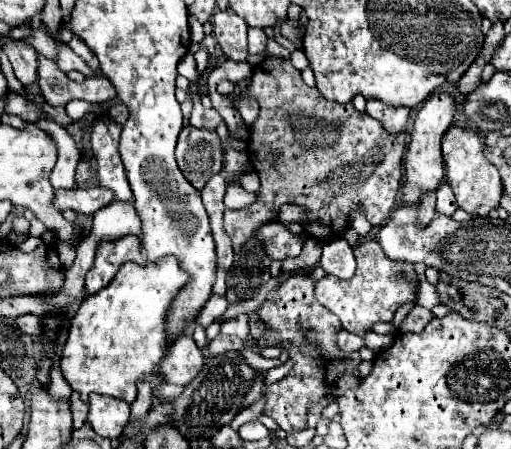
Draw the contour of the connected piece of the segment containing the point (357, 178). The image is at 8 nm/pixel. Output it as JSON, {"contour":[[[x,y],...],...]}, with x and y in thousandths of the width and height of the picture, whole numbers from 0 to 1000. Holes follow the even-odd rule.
{"contour":[[[538,125],[519,129],[499,147],[491,183],[476,205],[495,214],[511,236],[483,312],[483,343],[499,383],[511,392],[511,419],[503,428],[503,450],[495,450],[491,459],[472,468],[440,468],[440,517],[456,535],[460,561],[479,548],[499,512],[542,486],[554,454],[581,454],[597,463],[601,481],[593,494],[593,512],[624,539],[648,539],[667,526],[683,503],[687,472],[695,472],[699,463],[706,463],[726,503],[750,499],[750,490],[773,459],[773,437],[781,423],[793,298],[765,303],[742,267],[726,263],[714,249],[699,249],[691,232],[663,232],[632,218],[620,196],[605,196],[593,183],[589,160],[569,143],[569,134]],[[648,276],[656,276],[663,294],[659,316],[648,316]]]}

